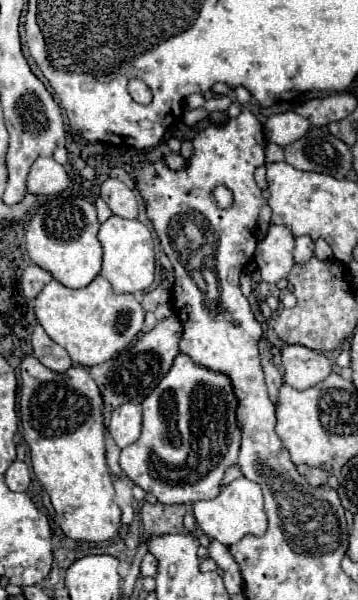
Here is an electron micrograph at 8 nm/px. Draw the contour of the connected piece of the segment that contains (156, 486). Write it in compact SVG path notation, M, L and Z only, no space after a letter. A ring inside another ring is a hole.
M179 352L171 370L157 388L143 400L143 432L137 442L121 450L121 470L145 492L153 494L161 504L187 504L215 498L221 492L221 480L227 468L237 464L241 446L241 428L237 426L237 396L227 374L195 364L187 354Z

